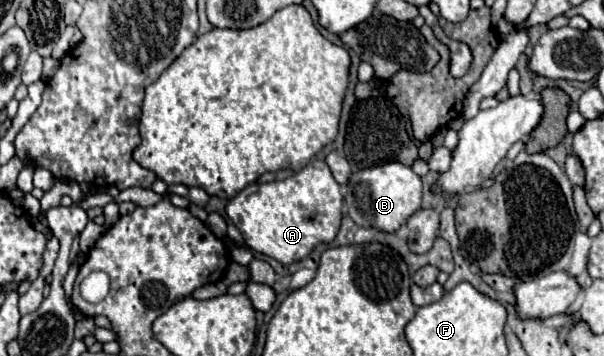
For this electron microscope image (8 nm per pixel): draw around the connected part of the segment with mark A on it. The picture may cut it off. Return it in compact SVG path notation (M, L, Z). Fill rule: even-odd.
M314 159L284 181L250 183L228 201L226 215L242 231L252 251L280 263L294 263L308 257L314 245L330 243L336 237L342 219L340 185L332 177L328 165Z

